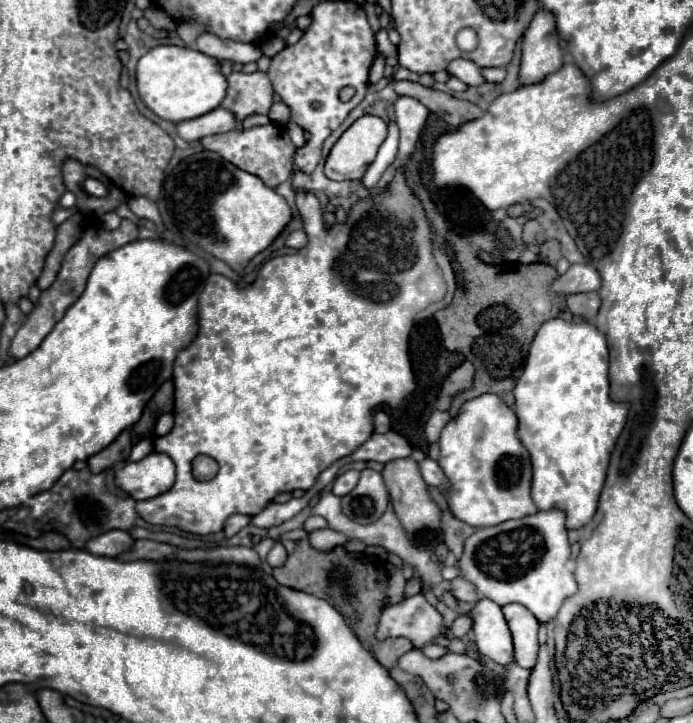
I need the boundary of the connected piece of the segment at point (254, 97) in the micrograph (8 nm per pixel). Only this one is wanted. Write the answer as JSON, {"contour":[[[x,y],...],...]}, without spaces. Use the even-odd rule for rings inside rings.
{"contour":[[[233,72],[227,78],[227,96],[221,102],[221,108],[229,110],[235,120],[237,128],[241,128],[243,120],[253,114],[267,114],[273,104],[273,88],[267,74],[253,72]]]}

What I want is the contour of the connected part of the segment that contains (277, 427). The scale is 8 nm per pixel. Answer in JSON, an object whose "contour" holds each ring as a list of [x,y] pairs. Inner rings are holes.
{"contour":[[[397,170],[393,184],[381,192],[379,196],[369,196],[367,200],[355,204],[347,216],[347,224],[335,224],[333,228],[325,228],[323,224],[323,214],[319,200],[313,192],[297,192],[295,194],[295,204],[299,208],[299,214],[303,216],[305,222],[305,232],[309,238],[309,244],[299,250],[297,254],[287,254],[287,256],[275,256],[267,260],[255,282],[249,286],[239,288],[233,280],[221,276],[221,274],[209,274],[205,280],[205,288],[199,294],[199,332],[195,340],[177,354],[175,366],[173,366],[173,384],[175,384],[175,428],[159,436],[153,446],[155,452],[167,454],[177,468],[177,482],[173,488],[157,498],[151,500],[141,500],[137,502],[137,512],[143,516],[145,522],[153,526],[177,526],[181,530],[205,536],[205,534],[215,534],[223,530],[225,520],[231,514],[247,514],[255,516],[259,514],[275,496],[277,492],[293,492],[293,490],[309,490],[315,482],[317,476],[329,468],[333,462],[337,462],[343,456],[349,456],[355,452],[373,432],[373,410],[377,406],[391,406],[391,410],[397,410],[405,398],[413,392],[415,380],[413,380],[413,370],[409,358],[409,338],[414,329],[413,316],[427,308],[429,304],[441,300],[445,296],[445,284],[443,284],[443,274],[439,272],[433,254],[431,254],[431,228],[429,220],[423,212],[421,202],[415,198],[413,190],[407,186],[403,172]],[[205,454],[211,456],[219,464],[219,472],[213,480],[209,482],[199,482],[191,474],[191,462],[195,456]]]}

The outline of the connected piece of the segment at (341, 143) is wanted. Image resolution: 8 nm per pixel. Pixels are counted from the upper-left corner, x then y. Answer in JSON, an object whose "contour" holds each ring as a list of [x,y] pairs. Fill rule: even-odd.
{"contour":[[[365,114],[357,118],[333,144],[325,162],[325,176],[331,180],[359,180],[367,172],[369,164],[375,160],[375,154],[385,138],[387,138],[387,124],[379,116]]]}

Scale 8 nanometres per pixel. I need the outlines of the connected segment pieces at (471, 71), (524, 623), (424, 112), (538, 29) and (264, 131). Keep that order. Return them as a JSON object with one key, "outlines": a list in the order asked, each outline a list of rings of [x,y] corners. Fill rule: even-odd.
{"outlines":[[[[453,60],[449,66],[447,66],[447,72],[455,78],[459,78],[461,82],[469,84],[469,86],[479,86],[483,84],[483,76],[481,76],[481,68],[477,64],[473,64],[471,60]]],[[[505,604],[503,614],[513,636],[513,656],[521,668],[533,668],[537,662],[539,622],[521,604]]],[[[401,96],[395,102],[395,120],[401,130],[401,144],[399,144],[399,162],[407,162],[415,150],[419,140],[419,132],[429,116],[429,110],[411,96]]],[[[541,10],[523,34],[519,82],[537,84],[563,66],[563,52],[557,44],[555,20],[551,12]]],[[[267,124],[267,126],[253,126],[253,128],[243,128],[243,130],[229,130],[223,134],[213,134],[213,136],[205,136],[201,140],[201,146],[205,150],[217,152],[219,156],[223,156],[227,162],[235,164],[237,168],[259,176],[267,186],[275,188],[281,182],[285,182],[291,174],[291,164],[293,164],[293,154],[295,154],[295,146],[289,138],[289,134],[285,132],[283,126],[279,124]]]]}

